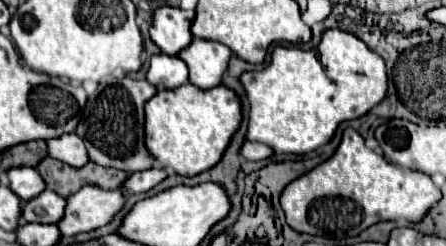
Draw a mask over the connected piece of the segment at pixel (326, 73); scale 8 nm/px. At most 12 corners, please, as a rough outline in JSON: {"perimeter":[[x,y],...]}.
{"perimeter":[[326,31],[242,73],[246,139],[310,153],[386,97],[382,57]]}

